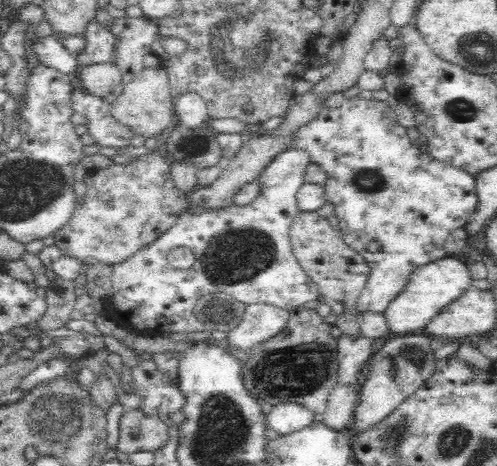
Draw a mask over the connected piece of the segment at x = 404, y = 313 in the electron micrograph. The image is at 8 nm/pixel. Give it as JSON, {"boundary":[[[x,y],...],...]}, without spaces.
{"boundary":[[[446,255],[442,259],[431,261],[426,265],[414,268],[410,277],[406,279],[406,285],[402,291],[388,303],[388,307],[382,311],[386,320],[388,331],[394,335],[405,336],[422,332],[427,323],[452,299],[462,295],[471,286],[470,274],[466,270],[465,262]]]}

